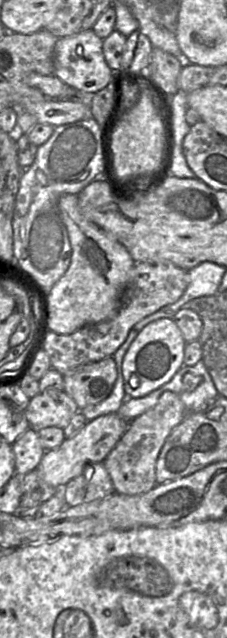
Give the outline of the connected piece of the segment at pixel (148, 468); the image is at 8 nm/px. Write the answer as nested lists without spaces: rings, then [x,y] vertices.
[[[166,391],[153,408],[129,422],[126,432],[103,461],[115,493],[134,496],[146,493],[157,485],[156,462],[161,449],[172,430],[188,413],[178,395]]]

